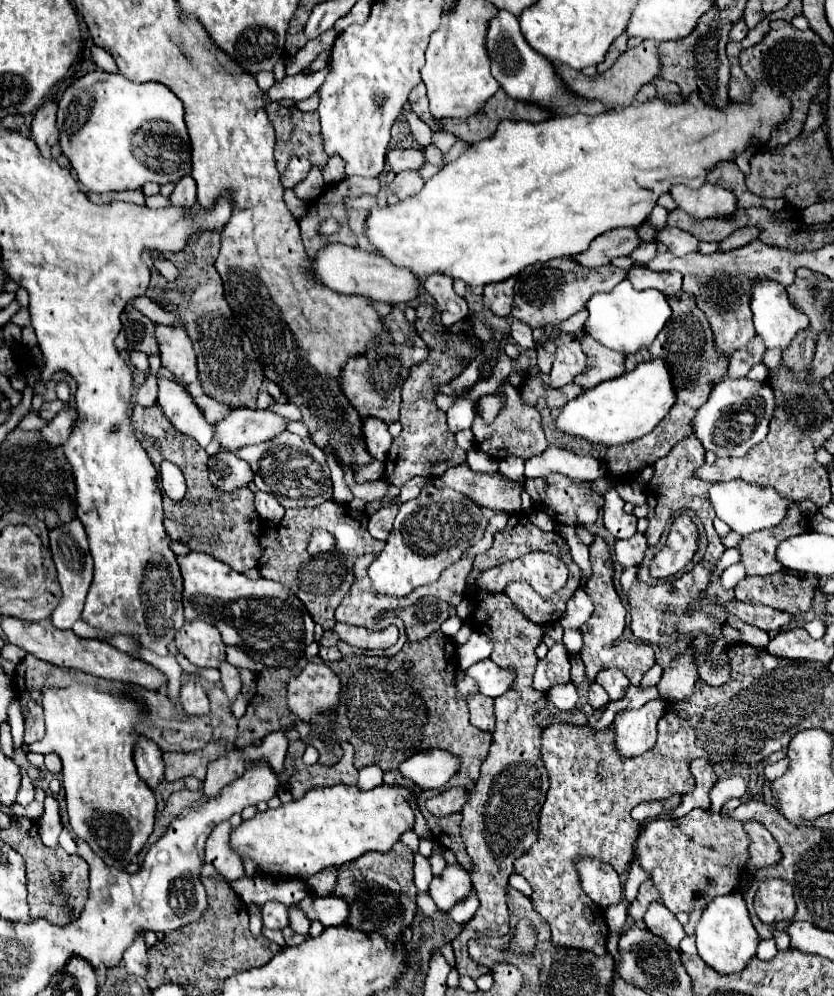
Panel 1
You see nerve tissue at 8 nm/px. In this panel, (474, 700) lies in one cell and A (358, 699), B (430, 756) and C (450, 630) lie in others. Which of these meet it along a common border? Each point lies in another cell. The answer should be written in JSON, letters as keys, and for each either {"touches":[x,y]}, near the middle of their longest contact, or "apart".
{"A":{"touches":[470,721]},"B":"apart","C":"apart"}

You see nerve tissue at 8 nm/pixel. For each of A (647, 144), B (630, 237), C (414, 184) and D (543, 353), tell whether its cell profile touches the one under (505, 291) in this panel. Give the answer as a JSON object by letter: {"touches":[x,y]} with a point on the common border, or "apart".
{"A":{"touches":[498,282]},"B":"apart","C":"apart","D":"apart"}

